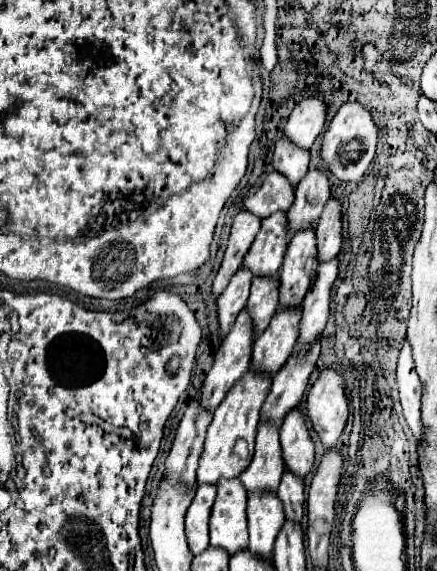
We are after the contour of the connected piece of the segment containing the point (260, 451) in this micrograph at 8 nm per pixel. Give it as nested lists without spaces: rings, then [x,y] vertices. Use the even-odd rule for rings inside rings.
[[[260,421],[256,433],[254,457],[246,467],[246,471],[240,475],[240,479],[248,491],[256,489],[276,491],[282,473],[284,473],[284,459],[282,459],[278,427],[270,421]]]

